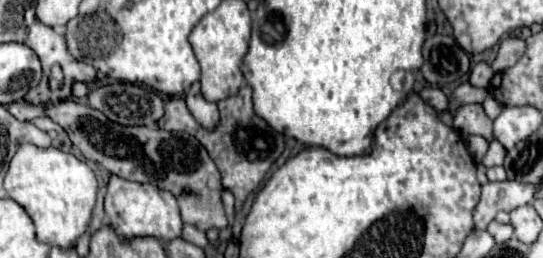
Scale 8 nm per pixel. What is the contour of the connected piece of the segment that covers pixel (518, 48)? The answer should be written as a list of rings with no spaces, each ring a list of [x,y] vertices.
[[[508,37],[500,43],[500,51],[498,51],[498,57],[496,61],[492,63],[492,69],[494,71],[504,71],[512,65],[518,63],[518,59],[524,55],[524,39],[520,37]]]

